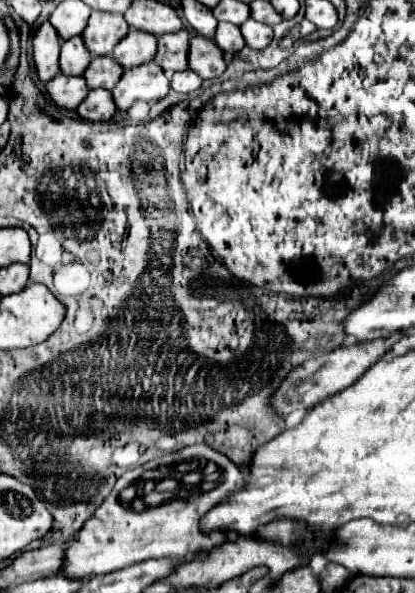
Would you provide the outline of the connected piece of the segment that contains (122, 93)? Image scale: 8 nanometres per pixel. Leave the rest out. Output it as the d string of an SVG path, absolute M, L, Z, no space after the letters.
M154 61L126 69L112 95L120 111L128 111L134 101L158 101L170 93L170 81Z

